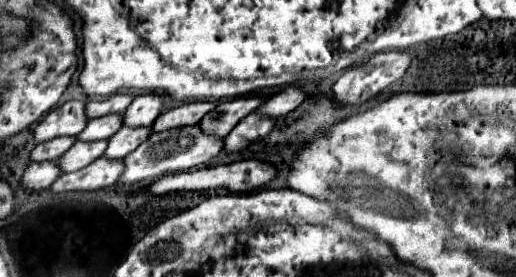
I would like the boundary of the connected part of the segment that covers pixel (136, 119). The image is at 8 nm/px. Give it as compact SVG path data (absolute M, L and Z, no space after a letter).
M160 94L136 96L132 100L132 104L126 108L126 112L122 114L124 126L132 126L132 128L152 126L152 122L162 112L162 102L164 102L164 96L160 96Z

